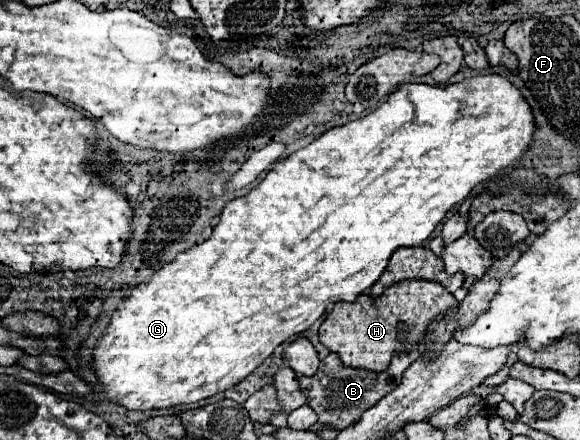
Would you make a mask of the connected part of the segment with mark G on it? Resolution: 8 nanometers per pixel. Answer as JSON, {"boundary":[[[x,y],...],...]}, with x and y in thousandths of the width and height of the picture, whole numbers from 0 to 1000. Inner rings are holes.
{"boundary":[[[826,168],[771,195],[743,195],[743,191],[722,191],[722,186],[695,191],[647,255],[626,268],[616,268],[609,277],[598,277],[591,286],[567,291],[550,314],[543,314],[533,332],[481,364],[471,377],[471,386],[464,386],[460,400],[429,441],[391,459],[391,468],[381,482],[381,500],[367,518],[367,532],[360,545],[305,577],[298,595],[271,614],[257,641],[240,645],[226,664],[226,673],[205,691],[202,709],[191,718],[184,750],[178,755],[174,773],[160,795],[164,841],[171,864],[181,873],[181,891],[188,909],[222,932],[271,932],[271,927],[295,927],[309,918],[343,914],[405,877],[422,855],[429,855],[447,827],[453,827],[453,818],[467,809],[467,800],[484,777],[491,777],[505,759],[529,750],[547,723],[553,723],[567,691],[578,691],[588,682],[612,686],[626,659],[640,655],[653,636],[653,627],[667,609],[674,577],[684,564],[726,559],[726,550],[733,550],[743,536],[743,527],[767,495],[767,486],[784,464],[795,464],[822,418],[850,405],[857,391],[895,368],[909,350],[922,300],[926,300],[926,277],[916,255],[916,241],[902,223],[898,205],[864,168],[836,168],[836,173]]]}

